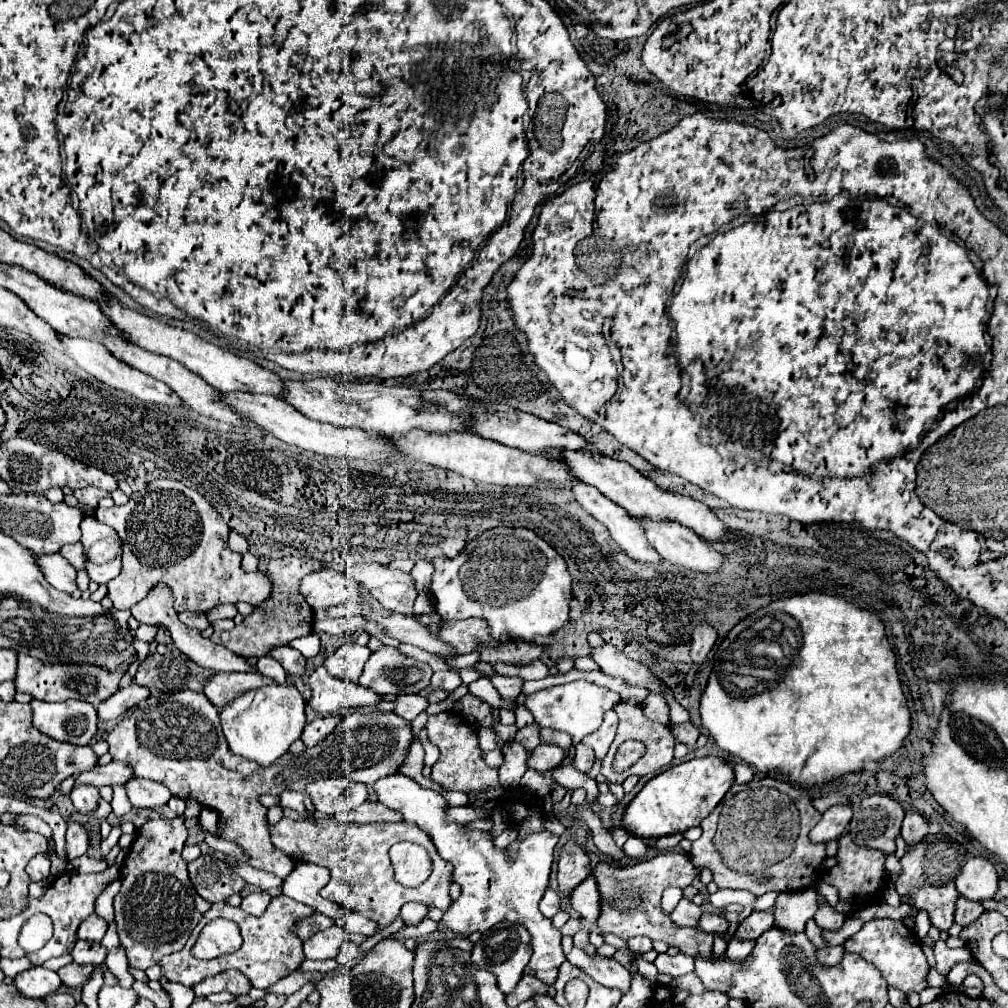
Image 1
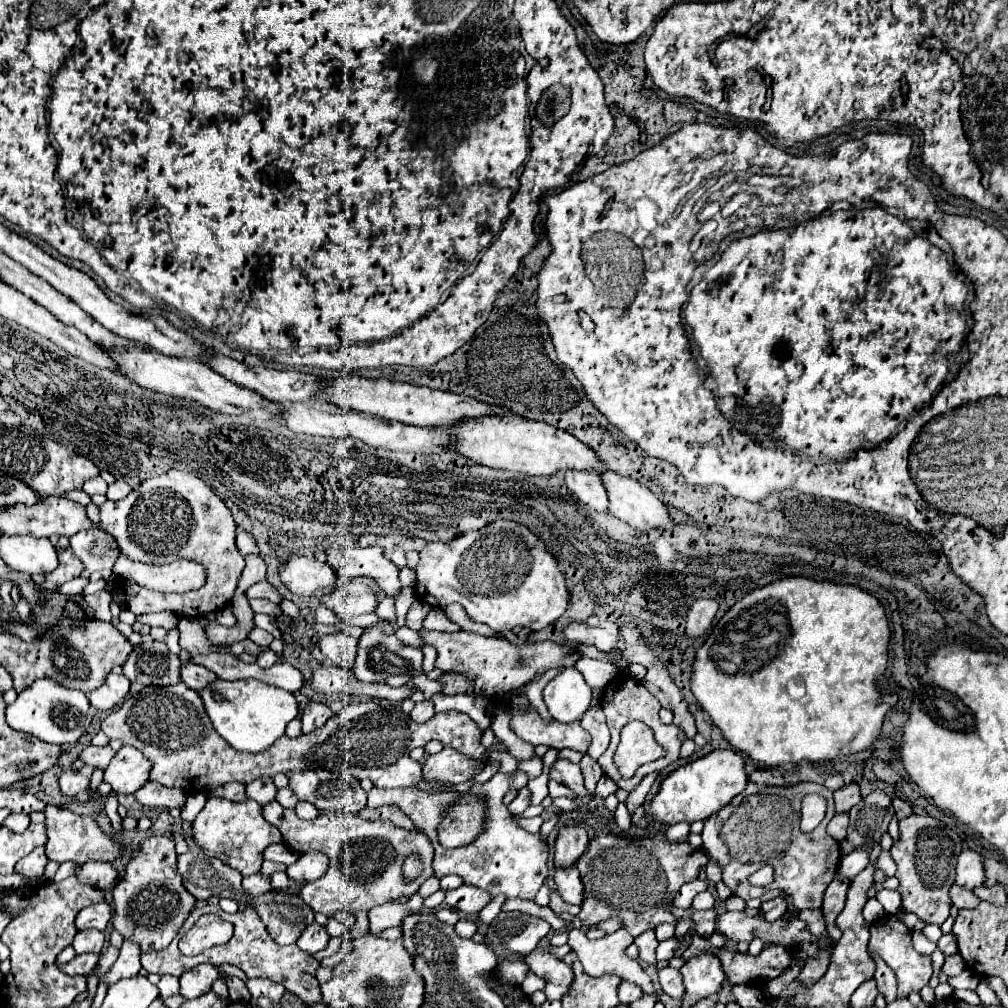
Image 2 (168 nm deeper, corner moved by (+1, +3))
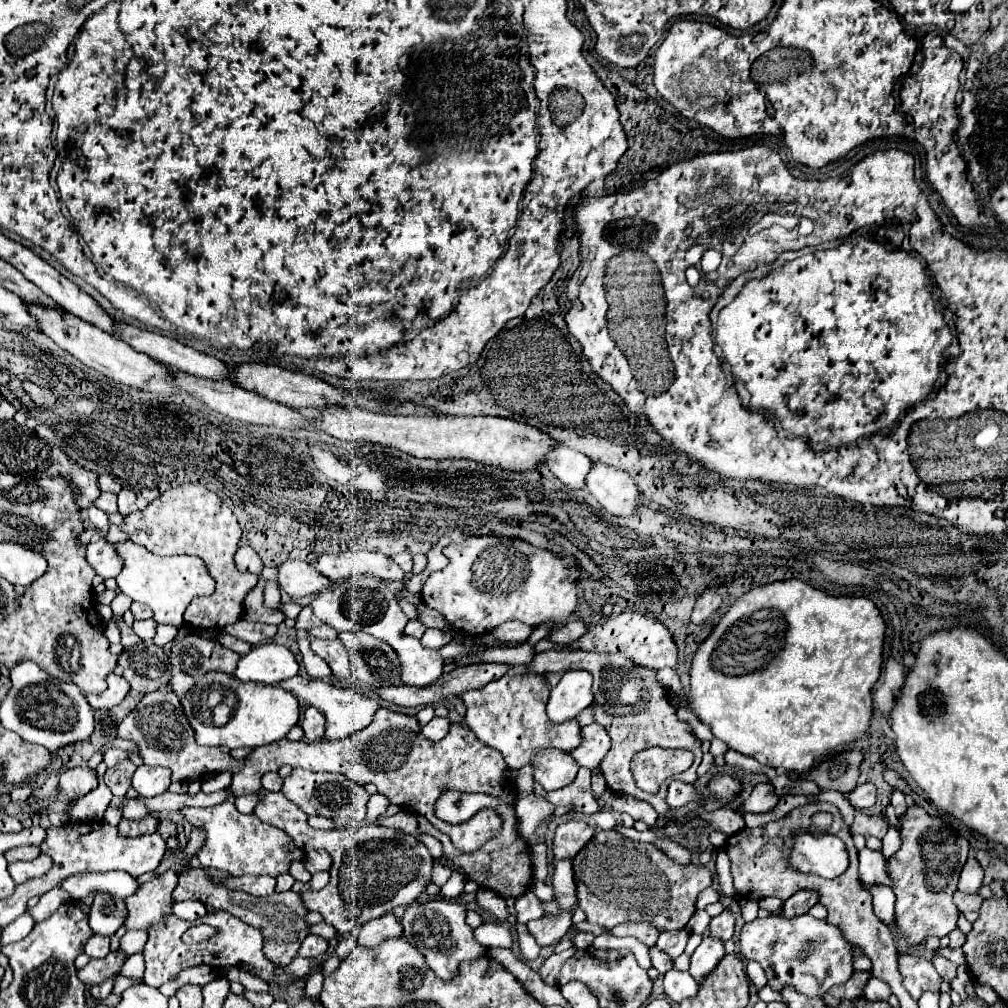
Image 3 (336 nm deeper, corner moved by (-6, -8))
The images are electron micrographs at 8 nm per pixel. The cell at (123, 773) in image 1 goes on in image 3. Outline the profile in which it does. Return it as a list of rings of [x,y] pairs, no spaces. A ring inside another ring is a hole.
[[[141,765],[133,773],[133,789],[141,797],[157,797],[165,793],[171,785],[171,771],[165,767]]]

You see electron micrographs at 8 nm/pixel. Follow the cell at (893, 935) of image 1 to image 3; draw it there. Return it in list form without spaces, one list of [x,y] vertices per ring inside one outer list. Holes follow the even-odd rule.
[[[901,953],[899,955],[899,971],[903,975],[905,989],[909,991],[909,995],[913,999],[919,999],[925,991],[939,993],[943,979],[927,959],[911,955],[911,953]]]

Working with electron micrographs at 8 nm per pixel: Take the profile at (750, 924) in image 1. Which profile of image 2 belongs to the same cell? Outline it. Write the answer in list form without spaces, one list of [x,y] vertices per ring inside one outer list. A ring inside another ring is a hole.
[[[778,896],[778,898],[774,898],[774,900],[764,902],[762,908],[760,908],[760,914],[762,914],[766,920],[778,920],[778,918],[782,918],[782,916],[786,914],[786,910],[788,910],[786,898]]]

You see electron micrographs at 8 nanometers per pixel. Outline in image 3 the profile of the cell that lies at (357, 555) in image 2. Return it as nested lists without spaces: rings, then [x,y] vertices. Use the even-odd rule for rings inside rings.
[[[345,551],[337,555],[321,555],[317,559],[317,569],[331,581],[343,581],[365,573],[385,581],[401,581],[405,577],[403,569],[397,563],[393,563],[393,559],[389,559],[383,553],[369,551]]]

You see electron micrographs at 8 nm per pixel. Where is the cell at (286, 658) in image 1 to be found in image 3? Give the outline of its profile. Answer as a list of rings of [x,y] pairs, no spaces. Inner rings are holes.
[[[187,635],[171,649],[171,665],[193,677],[205,675],[209,671],[223,671],[231,675],[239,659],[239,653],[227,651],[227,647],[219,647],[219,643],[203,639],[201,635]]]

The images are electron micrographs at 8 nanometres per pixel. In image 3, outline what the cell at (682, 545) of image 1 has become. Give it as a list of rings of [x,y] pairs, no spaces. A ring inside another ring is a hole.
[[[595,465],[587,475],[587,489],[615,517],[633,517],[639,507],[641,491],[621,469]]]

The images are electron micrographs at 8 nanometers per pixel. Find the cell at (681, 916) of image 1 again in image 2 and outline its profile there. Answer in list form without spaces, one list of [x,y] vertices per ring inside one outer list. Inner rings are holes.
[[[692,910],[692,918],[694,918],[694,930],[698,936],[708,938],[716,932],[716,910]]]

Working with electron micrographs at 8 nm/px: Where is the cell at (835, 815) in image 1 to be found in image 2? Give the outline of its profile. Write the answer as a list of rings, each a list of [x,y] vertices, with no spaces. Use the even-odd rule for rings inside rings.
[[[850,782],[850,784],[842,786],[840,790],[836,790],[834,802],[836,802],[836,812],[848,812],[848,808],[858,804],[860,802],[860,788],[856,786],[856,782]]]

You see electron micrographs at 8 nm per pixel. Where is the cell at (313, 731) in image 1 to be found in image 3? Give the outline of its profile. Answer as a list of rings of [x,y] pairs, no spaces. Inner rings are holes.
[[[309,707],[307,711],[305,711],[305,719],[303,719],[303,723],[301,723],[301,727],[303,727],[303,731],[305,731],[305,737],[309,739],[309,741],[319,741],[323,735],[325,735],[325,715],[319,711],[319,709],[315,709],[315,707]]]

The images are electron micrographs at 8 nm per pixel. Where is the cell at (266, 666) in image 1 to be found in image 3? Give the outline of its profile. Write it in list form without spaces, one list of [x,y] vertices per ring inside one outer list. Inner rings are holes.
[[[259,645],[251,649],[237,665],[235,677],[241,681],[253,681],[253,683],[279,683],[283,679],[289,679],[297,675],[299,665],[293,657],[293,653],[283,645]]]

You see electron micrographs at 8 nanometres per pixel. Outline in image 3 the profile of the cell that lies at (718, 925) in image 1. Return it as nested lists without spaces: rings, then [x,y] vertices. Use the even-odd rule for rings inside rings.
[[[769,915],[765,919],[745,923],[739,945],[747,961],[753,959],[763,967],[769,987],[775,991],[781,991],[785,985],[793,985],[805,995],[823,997],[829,987],[845,983],[853,973],[851,943],[843,939],[835,925],[811,915],[799,915],[793,919]]]

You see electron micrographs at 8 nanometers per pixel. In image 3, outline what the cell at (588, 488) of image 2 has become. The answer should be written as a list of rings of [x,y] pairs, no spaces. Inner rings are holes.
[[[557,445],[545,459],[551,467],[551,473],[561,479],[571,489],[585,489],[587,487],[587,471],[591,471],[591,461],[573,449]]]

